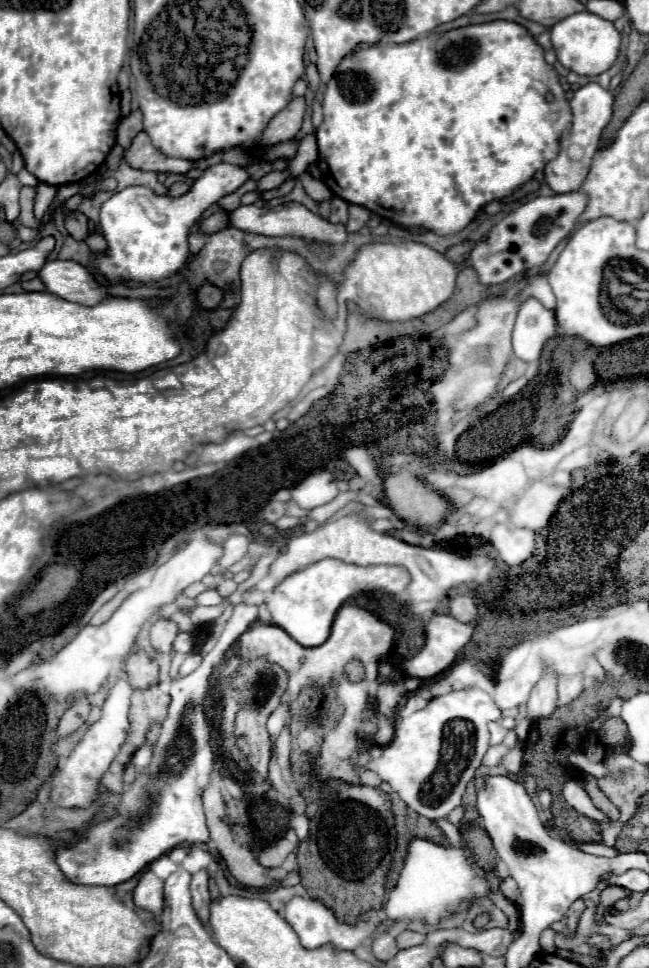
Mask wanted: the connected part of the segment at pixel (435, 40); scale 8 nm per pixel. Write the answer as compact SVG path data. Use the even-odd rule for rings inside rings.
M492 21L482 25L468 25L460 29L446 31L442 35L426 35L422 39L402 43L402 45L372 45L368 49L360 49L352 55L346 55L340 65L336 67L332 81L326 85L324 93L324 121L316 131L318 139L318 167L322 171L322 181L334 191L336 197L342 197L348 203L368 207L372 213L380 215L386 221L400 223L404 227L426 227L436 231L438 235L452 235L462 231L486 205L488 201L502 199L512 195L514 189L518 189L522 183L530 181L536 171L544 169L544 165L556 157L560 151L558 137L570 129L572 125L572 113L568 99L564 101L566 93L562 91L562 85L558 81L558 73L552 65L544 61L542 47L534 41L534 37L520 25L512 21Z

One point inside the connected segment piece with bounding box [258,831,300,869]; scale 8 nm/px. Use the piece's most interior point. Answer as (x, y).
(273, 856)

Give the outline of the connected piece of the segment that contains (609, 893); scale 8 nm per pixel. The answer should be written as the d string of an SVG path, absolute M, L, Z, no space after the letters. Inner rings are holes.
M606 887L600 893L600 905L610 907L610 905L614 905L616 901L620 901L620 899L624 899L628 895L630 895L630 891L624 889L624 887Z

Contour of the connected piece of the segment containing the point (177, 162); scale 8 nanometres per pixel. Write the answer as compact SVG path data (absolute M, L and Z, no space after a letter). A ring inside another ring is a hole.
M140 131L128 149L124 149L124 159L130 167L142 169L142 171L156 171L156 173L188 173L194 169L194 161L180 159L180 157L168 157L160 153L150 137Z

